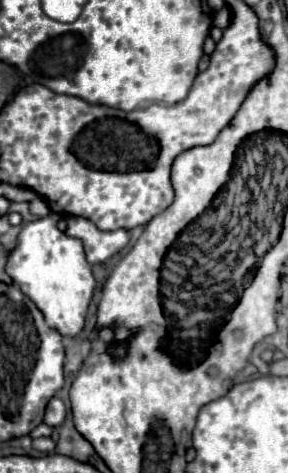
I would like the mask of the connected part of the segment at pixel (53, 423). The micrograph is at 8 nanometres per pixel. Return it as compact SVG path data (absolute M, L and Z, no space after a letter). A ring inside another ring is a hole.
M54 397L48 403L46 415L44 415L44 423L50 425L50 427L60 427L64 423L64 417L66 417L66 407L64 407L64 403L58 397Z

